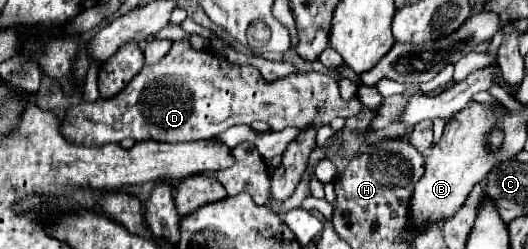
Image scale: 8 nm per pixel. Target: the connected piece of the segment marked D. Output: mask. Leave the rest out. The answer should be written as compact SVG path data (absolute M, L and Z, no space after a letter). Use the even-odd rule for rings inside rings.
M188 40L172 42L170 52L162 58L162 62L154 66L144 66L142 72L114 98L98 98L96 102L82 102L68 110L68 116L62 120L62 134L76 144L84 146L100 146L108 142L122 142L124 138L140 140L156 140L156 142L192 142L212 138L232 126L250 124L254 120L262 120L272 126L272 130L284 130L288 126L302 128L304 126L324 126L332 122L336 116L350 118L358 116L362 110L362 102L358 96L352 100L344 100L340 96L340 84L332 74L322 72L298 72L272 82L266 82L254 66L236 66L216 56L212 50L192 50Z

